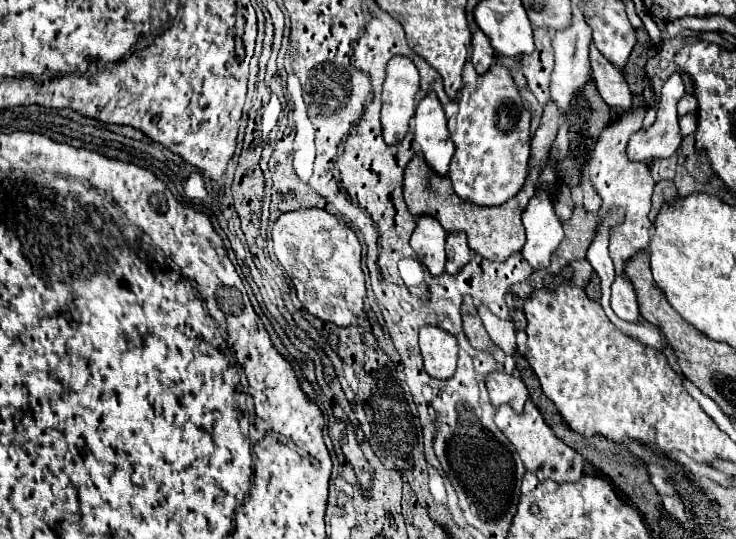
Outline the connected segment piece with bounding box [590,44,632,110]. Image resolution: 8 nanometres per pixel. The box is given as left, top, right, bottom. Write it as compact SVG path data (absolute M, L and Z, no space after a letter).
M590 44L590 64L592 64L592 78L596 82L596 88L604 102L612 108L624 108L630 110L632 94L628 90L628 84L622 76L622 70L612 66L594 44Z

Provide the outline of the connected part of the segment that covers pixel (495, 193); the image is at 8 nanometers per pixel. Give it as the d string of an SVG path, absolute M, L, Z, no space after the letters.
M494 64L486 74L478 76L474 84L464 84L458 92L458 112L448 120L450 136L456 144L456 154L450 162L448 176L460 198L478 206L498 206L516 196L528 174L530 158L530 114L522 106L520 92L512 74L502 64Z

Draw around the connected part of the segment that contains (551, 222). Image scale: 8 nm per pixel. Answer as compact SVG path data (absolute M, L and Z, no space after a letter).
M546 182L528 202L522 214L522 224L526 228L526 244L522 248L524 258L534 270L546 268L550 264L550 254L564 240L564 228L554 212L550 186Z

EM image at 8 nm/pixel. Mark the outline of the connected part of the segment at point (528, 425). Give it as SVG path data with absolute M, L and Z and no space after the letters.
M528 400L524 404L524 412L522 414L516 414L510 408L510 404L500 406L494 420L496 420L496 426L516 446L516 452L520 454L526 470L532 470L540 480L554 480L556 484L578 482L580 480L582 470L584 470L584 458L576 450L572 450L570 446L566 446L560 438L556 438L556 434L544 422L540 410L536 408L536 404L532 400Z

